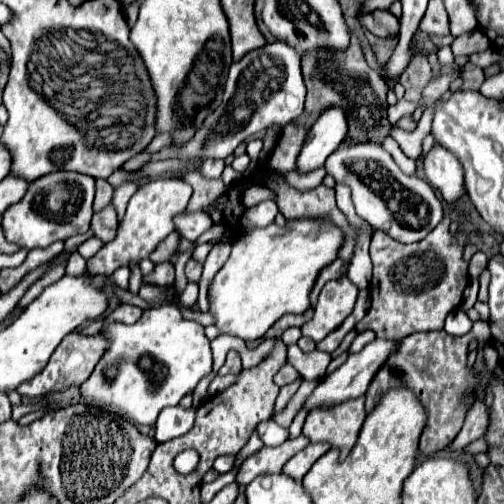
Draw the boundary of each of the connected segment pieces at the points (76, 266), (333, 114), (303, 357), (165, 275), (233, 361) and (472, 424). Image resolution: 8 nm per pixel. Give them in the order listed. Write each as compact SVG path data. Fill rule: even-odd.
M74 252L65 266L66 274L80 276L86 272L86 260L78 253Z
M327 110L319 120L311 126L305 144L297 156L297 172L307 174L315 168L321 168L327 156L335 150L335 146L347 136L347 120L341 110Z
M288 346L287 360L291 366L297 368L297 372L305 380L321 380L327 374L327 366L331 362L331 354L327 352L301 352L299 346Z
M161 262L161 264L157 264L155 272L151 276L145 276L143 280L147 284L159 284L159 286L173 284L173 280L175 280L175 266L173 266L173 262Z
M229 350L225 364L219 370L219 376L227 376L227 374L237 374L241 370L241 358L237 350Z
M477 400L467 416L465 416L465 424L461 428L461 432L457 434L457 438L449 444L449 450L455 452L455 450L461 450L463 446L467 446L469 442L481 438L485 434L485 428L487 428L487 408L483 404L483 400Z

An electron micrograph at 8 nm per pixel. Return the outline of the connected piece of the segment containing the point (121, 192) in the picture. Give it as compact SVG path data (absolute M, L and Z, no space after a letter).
M127 183L117 187L114 190L112 204L116 209L117 218L119 222L123 219L127 204L131 197L133 196L133 194L137 191L138 187L139 186L137 184Z

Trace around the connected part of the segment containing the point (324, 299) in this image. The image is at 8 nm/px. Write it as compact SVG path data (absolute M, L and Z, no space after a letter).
M345 276L327 282L319 294L315 316L301 328L303 336L321 342L353 312L355 300L357 300L357 288Z

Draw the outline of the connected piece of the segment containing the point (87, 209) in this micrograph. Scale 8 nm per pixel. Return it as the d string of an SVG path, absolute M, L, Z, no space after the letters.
M57 170L51 174L45 174L37 180L33 180L27 188L27 194L17 202L11 204L3 216L1 216L1 228L3 234L9 242L19 244L21 248L47 248L57 240L67 240L75 234L85 234L89 230L89 222L93 216L93 196L95 196L95 178L79 172L69 172L69 170Z

